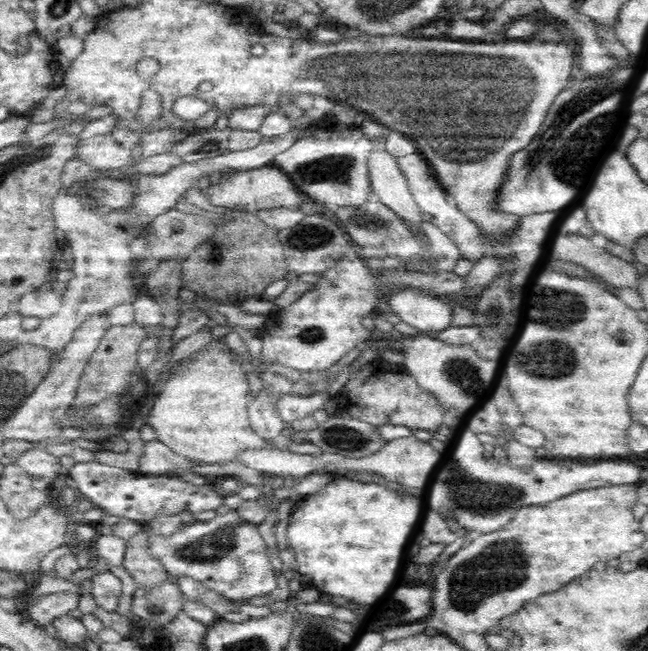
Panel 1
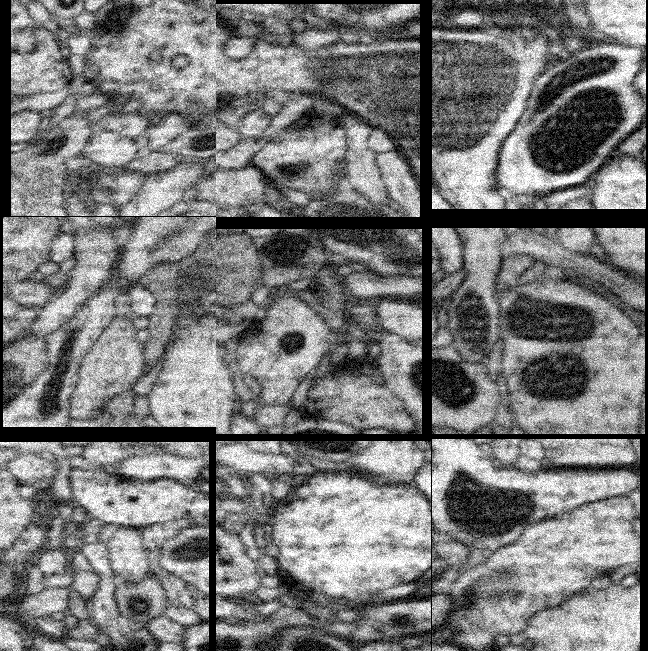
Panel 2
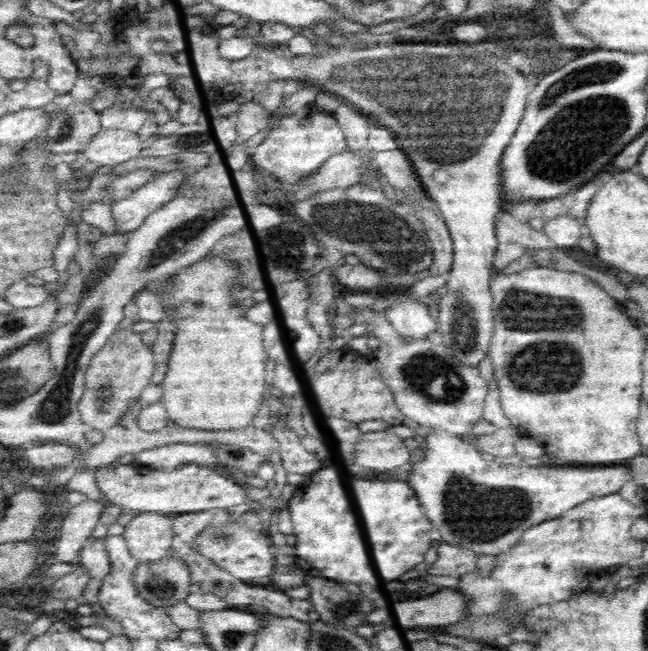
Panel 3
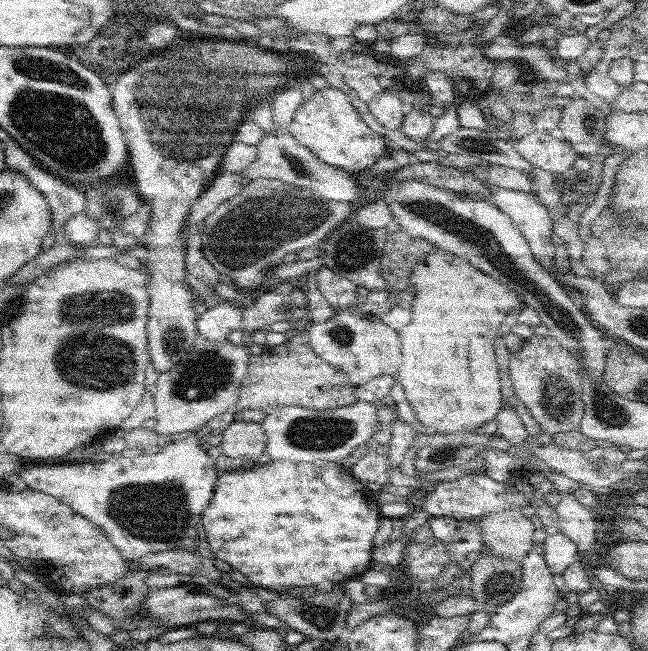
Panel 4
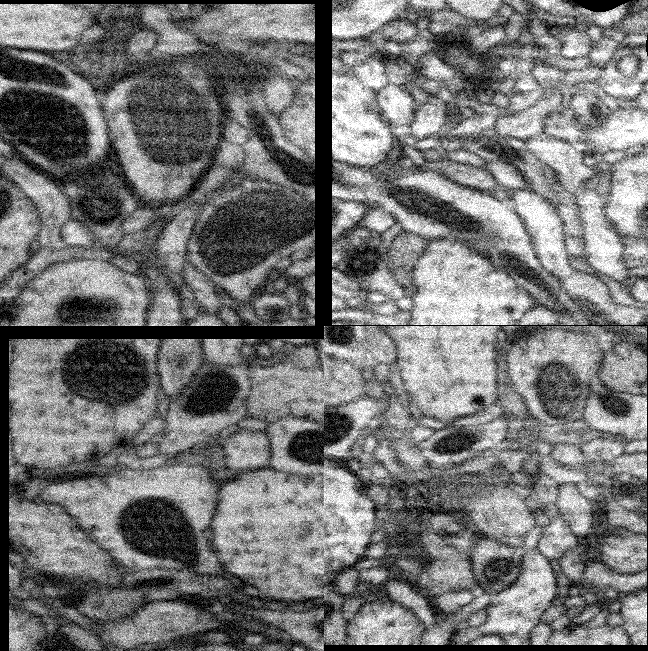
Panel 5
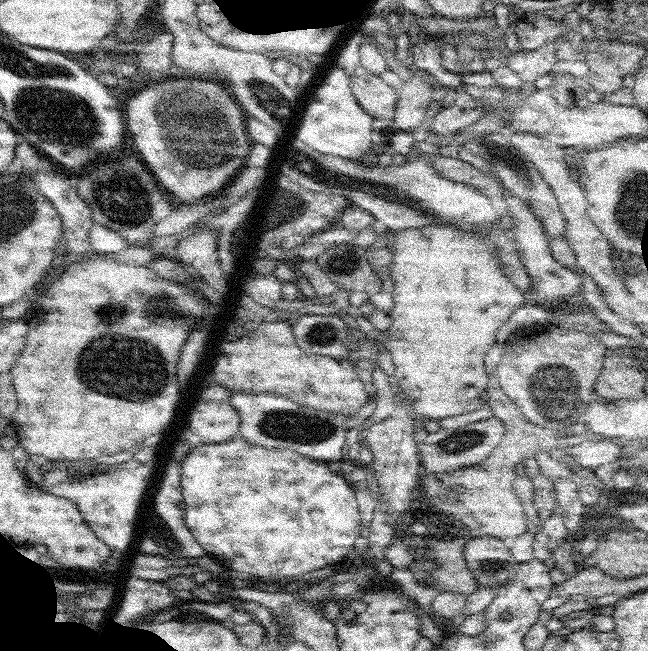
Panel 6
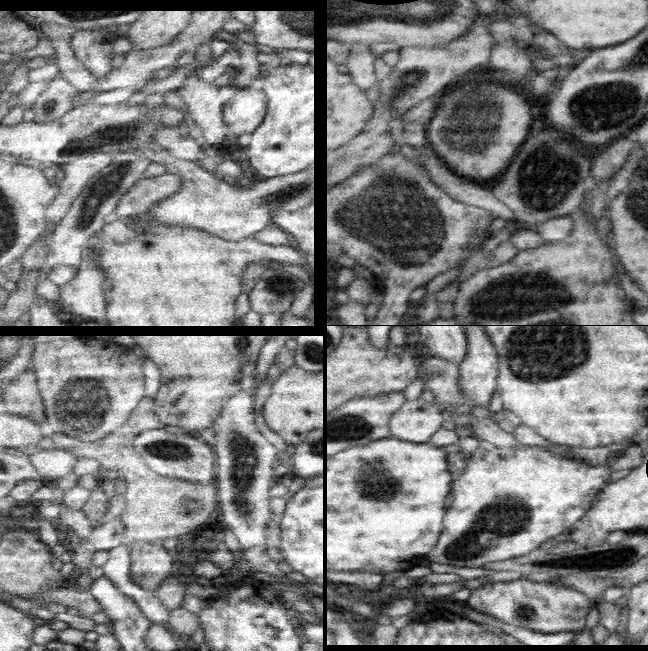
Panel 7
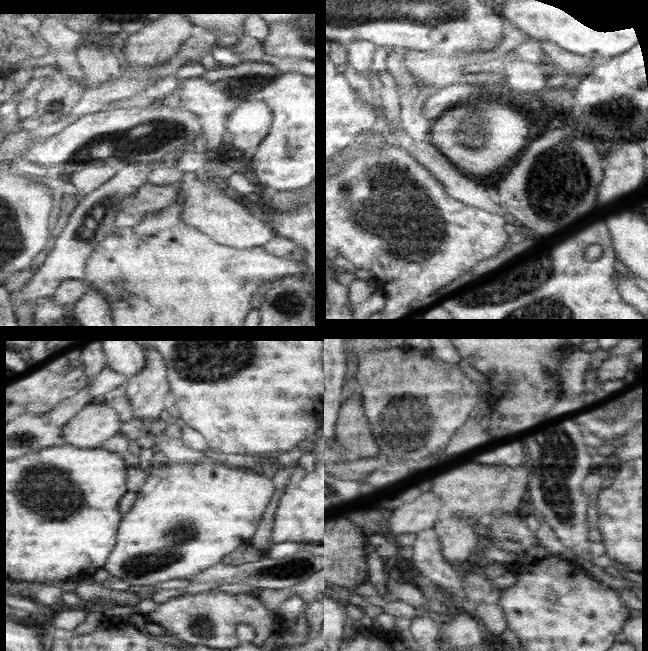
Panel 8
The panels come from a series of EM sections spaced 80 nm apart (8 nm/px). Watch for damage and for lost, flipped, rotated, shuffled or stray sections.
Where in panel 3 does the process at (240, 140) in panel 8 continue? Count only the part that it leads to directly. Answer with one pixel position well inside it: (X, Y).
(252, 117)

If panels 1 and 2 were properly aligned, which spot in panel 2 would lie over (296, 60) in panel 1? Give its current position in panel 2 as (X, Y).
(280, 62)

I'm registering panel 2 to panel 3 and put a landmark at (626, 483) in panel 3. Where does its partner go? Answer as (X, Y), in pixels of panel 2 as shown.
(625, 485)

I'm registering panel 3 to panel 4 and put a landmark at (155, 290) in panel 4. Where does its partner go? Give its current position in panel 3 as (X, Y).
(481, 294)

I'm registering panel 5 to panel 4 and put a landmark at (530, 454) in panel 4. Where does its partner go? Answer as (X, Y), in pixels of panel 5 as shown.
(529, 447)

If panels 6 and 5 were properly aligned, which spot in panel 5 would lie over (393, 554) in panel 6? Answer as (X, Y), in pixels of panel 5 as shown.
(403, 552)

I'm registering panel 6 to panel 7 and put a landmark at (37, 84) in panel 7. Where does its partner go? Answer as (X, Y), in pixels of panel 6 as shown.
(583, 65)

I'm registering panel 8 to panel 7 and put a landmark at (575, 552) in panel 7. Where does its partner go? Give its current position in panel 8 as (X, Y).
(250, 564)

